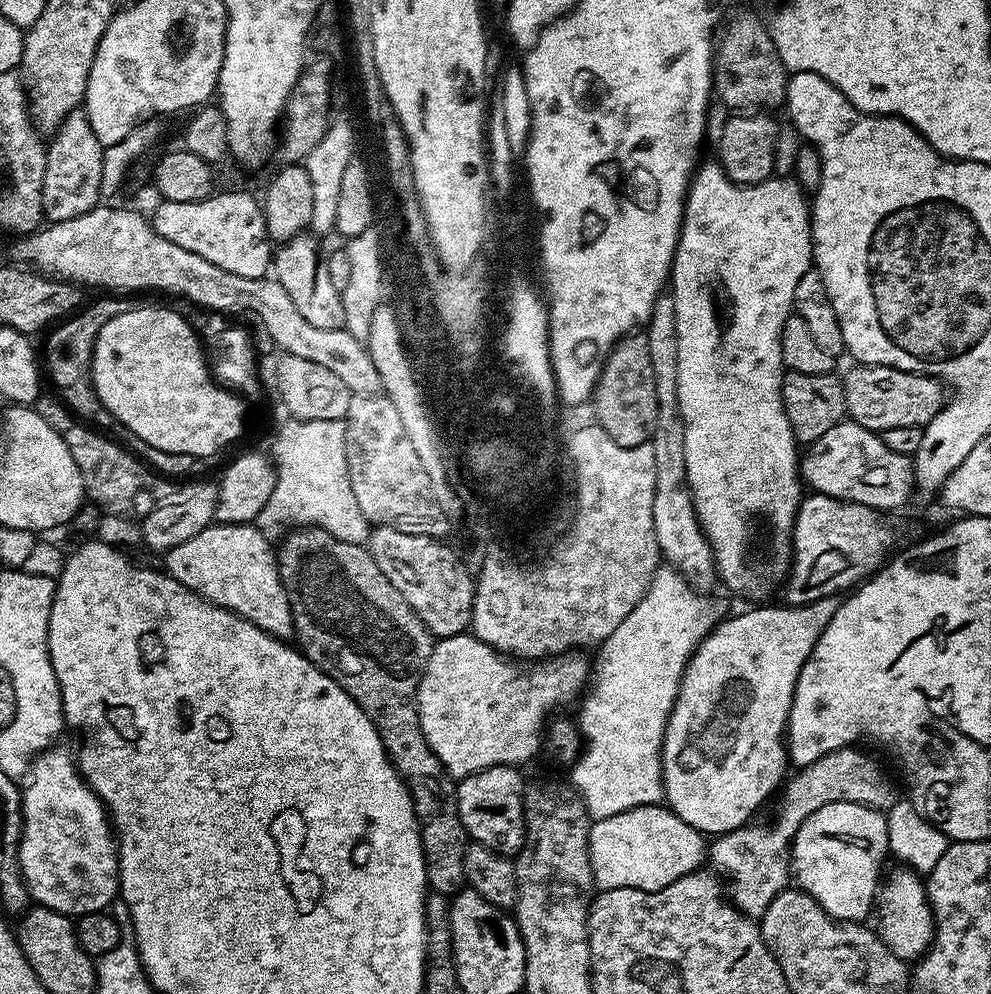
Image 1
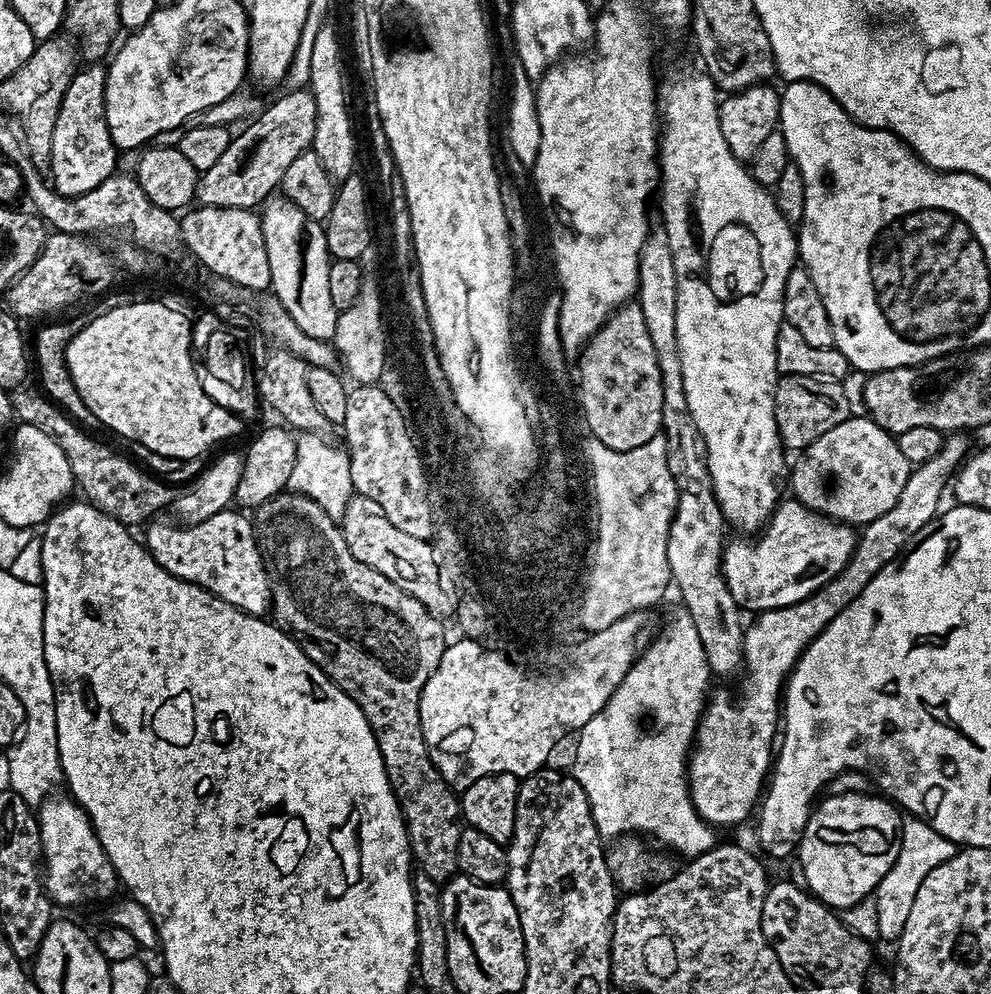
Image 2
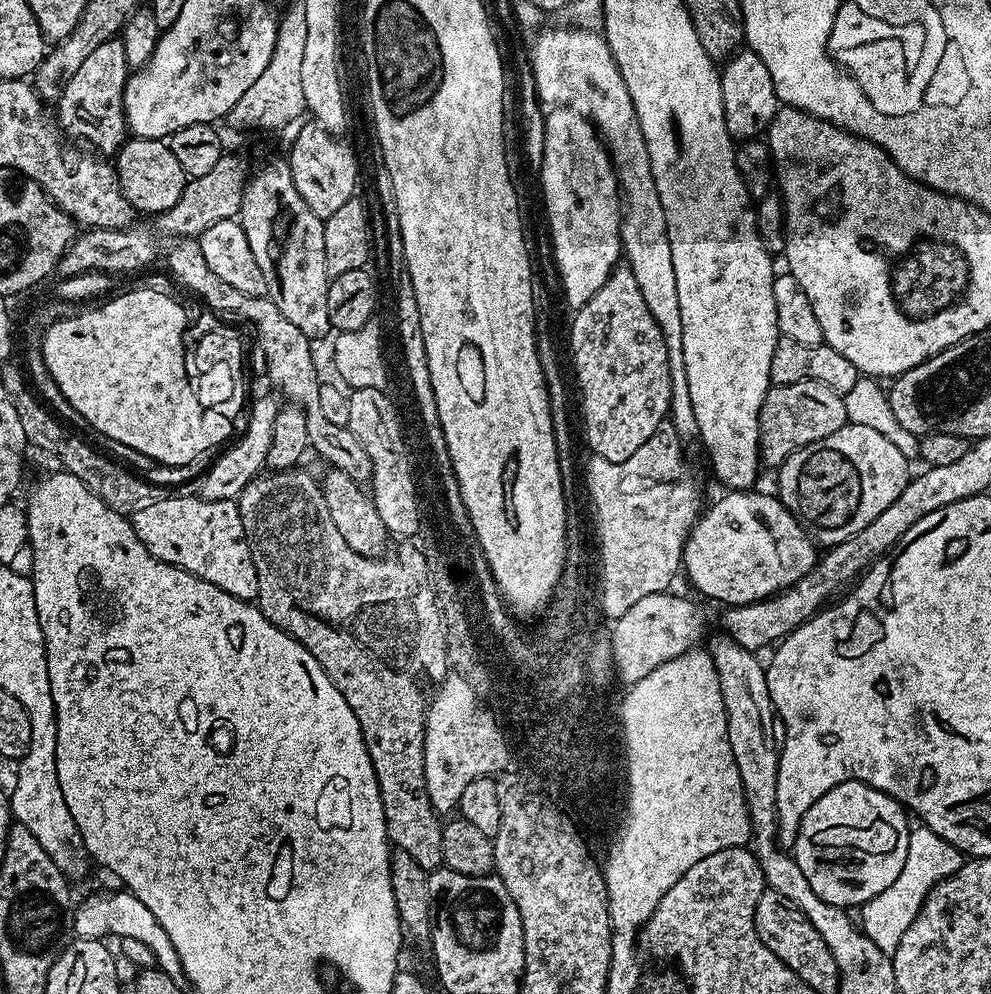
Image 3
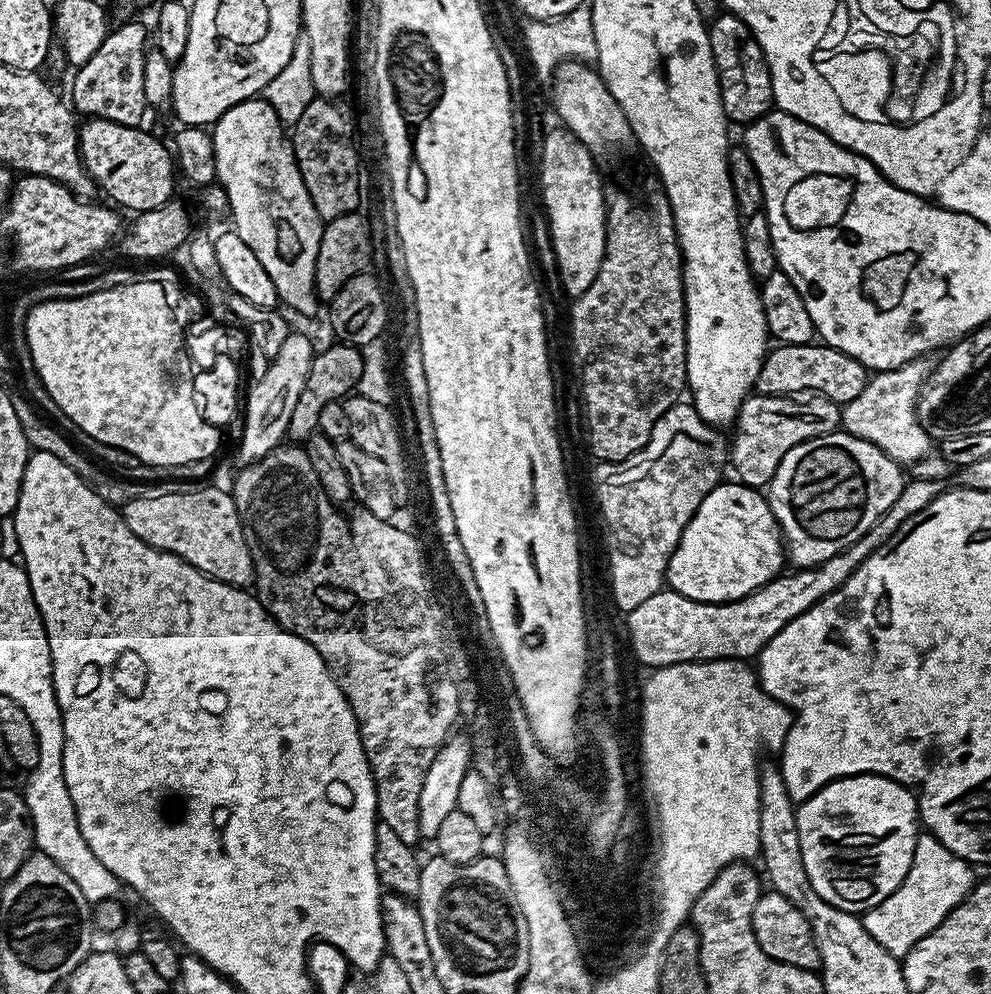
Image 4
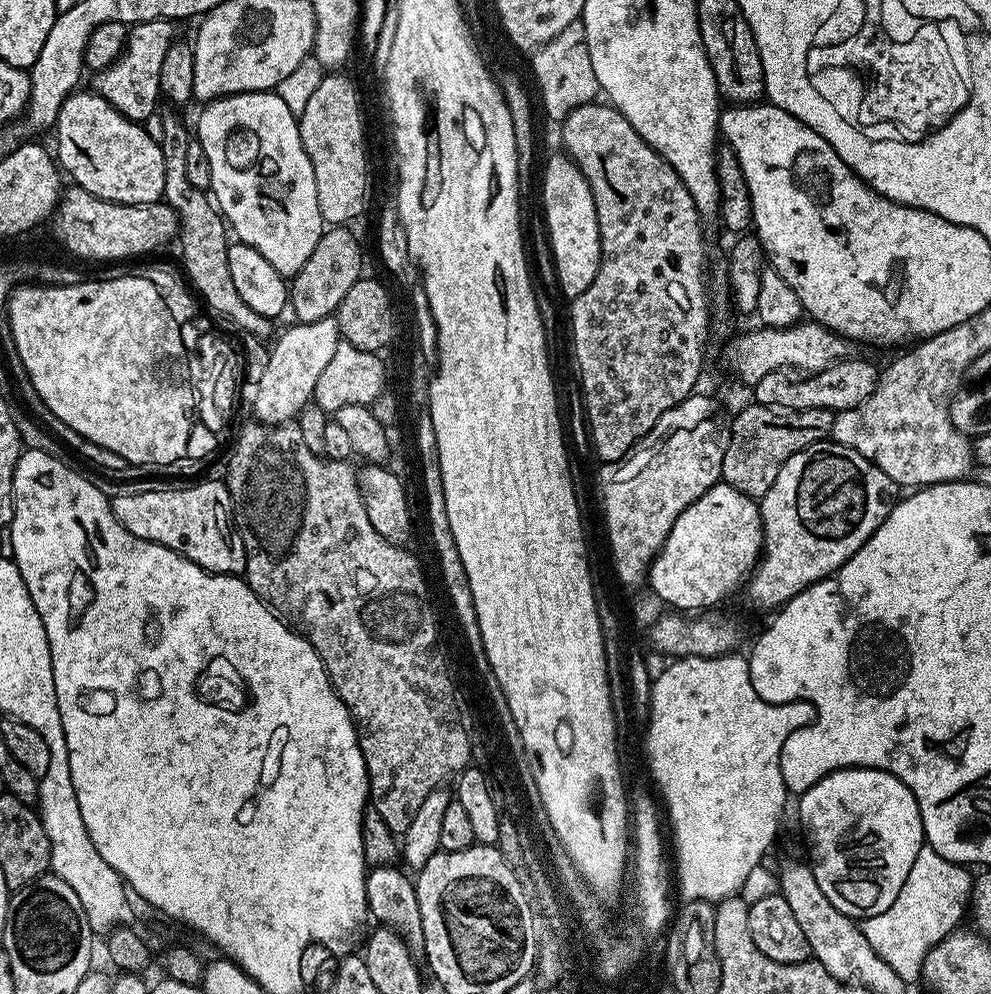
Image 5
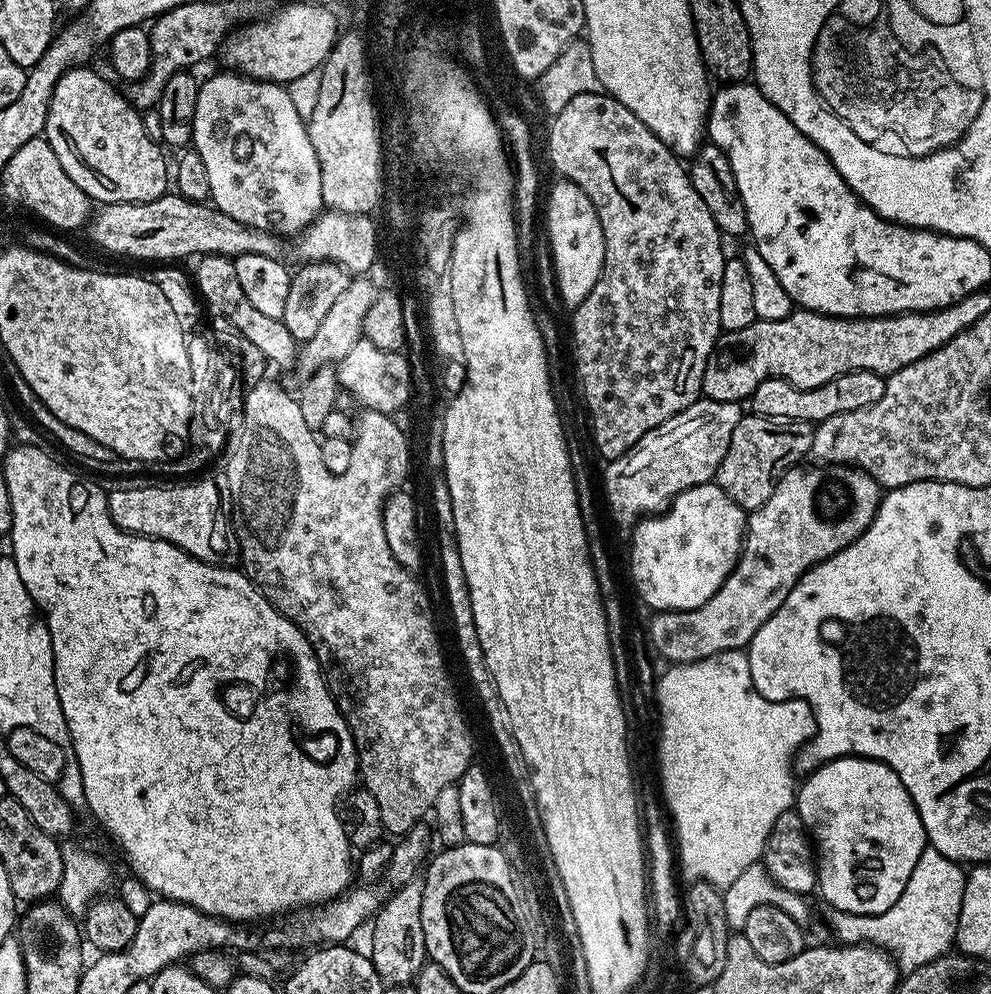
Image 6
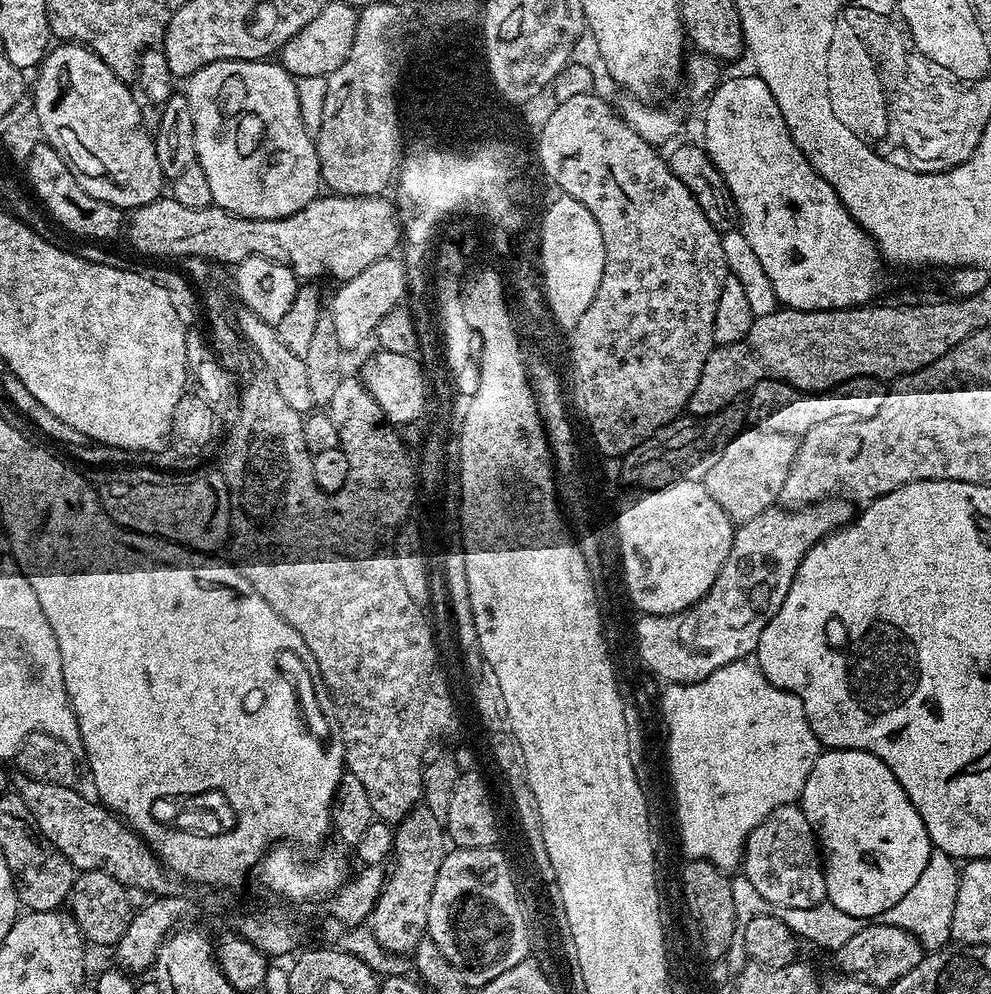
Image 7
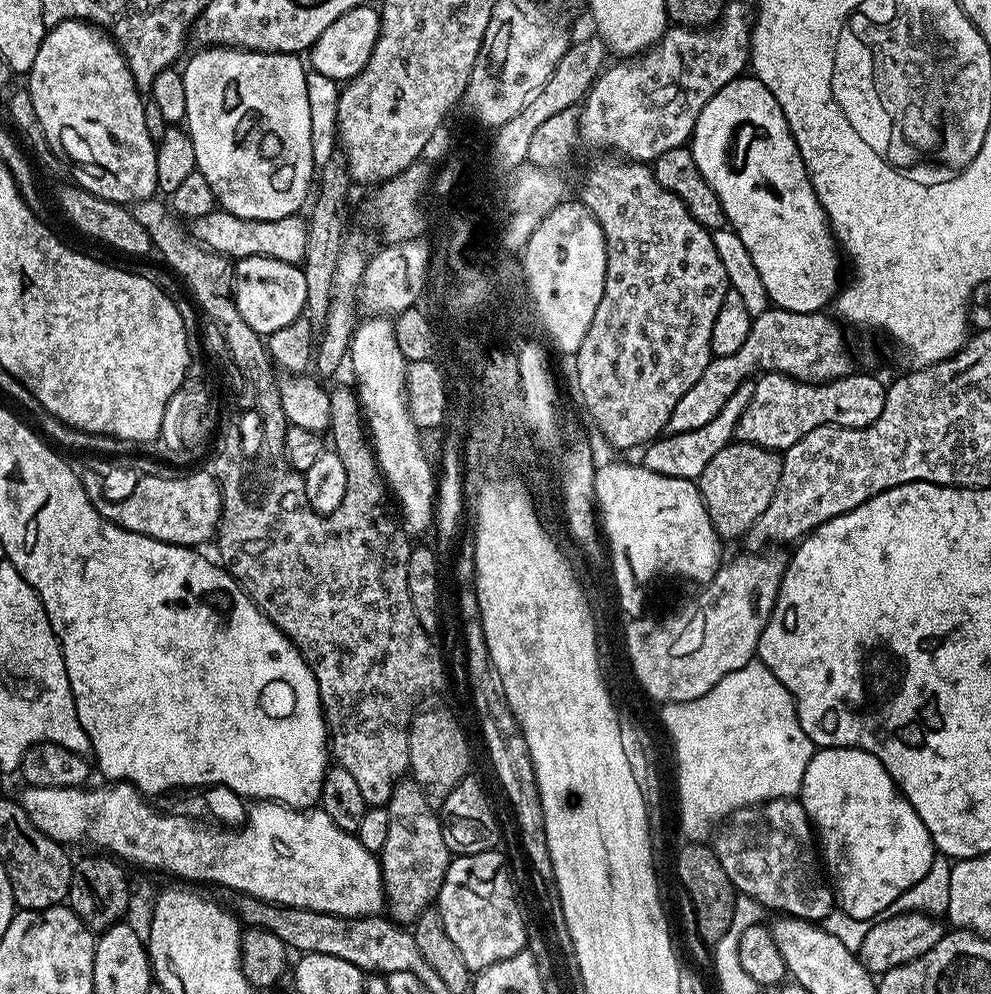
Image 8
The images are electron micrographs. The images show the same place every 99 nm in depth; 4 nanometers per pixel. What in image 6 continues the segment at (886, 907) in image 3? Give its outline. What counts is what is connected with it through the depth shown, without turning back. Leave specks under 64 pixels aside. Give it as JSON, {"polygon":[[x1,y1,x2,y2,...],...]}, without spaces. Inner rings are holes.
{"polygon":[[926,846,914,865,914,874,906,882,906,890,886,910,877,916,855,916,849,912,833,911,832,928,841,945,871,944,883,948,896,962,901,973,907,974,934,962,956,943,958,918,962,910,962,894,966,872,957,861,946,858,936,848]]}

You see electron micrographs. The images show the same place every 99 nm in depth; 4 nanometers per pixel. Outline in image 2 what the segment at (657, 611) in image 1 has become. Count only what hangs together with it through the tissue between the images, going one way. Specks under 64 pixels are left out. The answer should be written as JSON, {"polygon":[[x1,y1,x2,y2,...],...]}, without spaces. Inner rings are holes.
{"polygon":[[677,610,669,618,668,625,661,630,660,637,647,648,648,645,633,659,632,669,626,674,626,678,622,678,622,682,618,686,618,690,614,690,610,702,606,702,604,709,598,714,594,714,594,718,590,718,590,722,586,722,584,728,579,729,578,737,580,736,580,741,576,744,576,757,572,760,570,772,582,786,582,790,586,790,592,817,596,823,596,829,600,831,601,837,609,838,608,836,614,836,613,838,620,838,625,834,640,834,638,832,645,832,646,835,653,836,656,840,661,840,666,847,673,848,676,852,681,852,684,858,700,856,704,852,710,851,711,848,716,847,718,843,718,837,712,833,715,832,713,825,698,815,688,793,688,761,694,747,696,725,700,723,706,697,710,692,710,687,708,688,710,669,704,657,704,651,702,650,702,638,698,638,698,630,694,627,694,618,690,618,690,614,686,611]]}

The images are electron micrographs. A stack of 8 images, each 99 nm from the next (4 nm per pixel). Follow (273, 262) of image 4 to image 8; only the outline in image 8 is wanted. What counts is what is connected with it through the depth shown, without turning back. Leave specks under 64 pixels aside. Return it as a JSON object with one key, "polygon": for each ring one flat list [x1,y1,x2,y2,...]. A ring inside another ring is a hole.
{"polygon":[[209,54,203,60,197,60,187,69,186,98,188,106,186,115,192,121,194,138,196,139,196,162,206,174,210,186,214,190,214,198,219,207,226,209,238,218,254,218,255,220,277,220,290,214,305,211,312,203,312,195,316,189,318,150,314,146,314,138,310,134,310,109,306,107,305,71,295,59,277,58,275,56,246,56,243,54]]}

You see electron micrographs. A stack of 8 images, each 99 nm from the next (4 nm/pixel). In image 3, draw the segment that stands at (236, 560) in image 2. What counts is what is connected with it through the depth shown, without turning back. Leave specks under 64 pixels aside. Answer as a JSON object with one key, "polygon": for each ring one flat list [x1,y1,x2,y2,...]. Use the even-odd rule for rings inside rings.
{"polygon":[[170,494,162,498,162,502,138,510,130,519,138,542,142,542,154,558,178,566,206,582,214,582,218,590,226,590,226,594,234,598,255,601,258,574,254,570,236,500,201,500,199,496,178,498]]}

